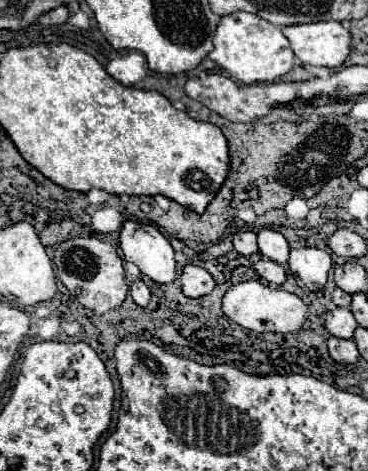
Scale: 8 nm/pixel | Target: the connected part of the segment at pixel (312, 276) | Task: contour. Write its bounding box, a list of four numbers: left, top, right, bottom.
[287,248,333,290]

